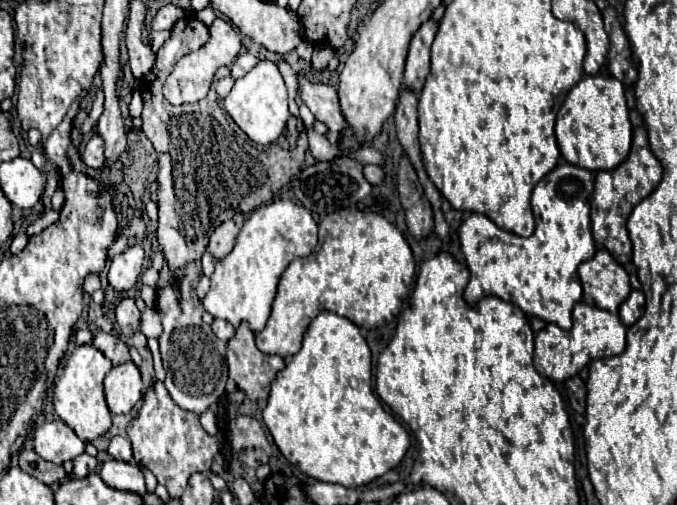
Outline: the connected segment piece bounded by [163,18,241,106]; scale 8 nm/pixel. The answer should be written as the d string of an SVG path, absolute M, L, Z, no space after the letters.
M215 18L215 22L209 26L209 40L207 40L207 44L201 46L197 52L191 52L191 54L183 56L177 62L175 70L165 80L163 96L171 104L175 104L175 106L181 106L185 102L197 102L197 100L205 98L217 68L219 66L229 66L237 58L239 48L241 48L241 40L239 40L239 34L235 32L235 28L227 20L223 20L223 18Z

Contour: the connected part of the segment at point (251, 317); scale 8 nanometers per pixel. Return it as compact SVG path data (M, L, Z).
M275 200L259 206L249 220L245 220L235 248L215 262L211 288L201 300L205 312L223 318L233 326L247 320L253 332L261 332L271 314L271 304L277 292L283 270L295 258L311 254L317 244L317 222L311 212L291 200Z

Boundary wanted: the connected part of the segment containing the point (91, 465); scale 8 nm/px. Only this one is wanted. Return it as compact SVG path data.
M87 452L81 454L81 456L77 456L77 458L73 460L73 474L75 474L77 478L85 478L87 474L91 474L91 472L95 472L95 470L97 470L97 460L95 460L93 456L89 456Z

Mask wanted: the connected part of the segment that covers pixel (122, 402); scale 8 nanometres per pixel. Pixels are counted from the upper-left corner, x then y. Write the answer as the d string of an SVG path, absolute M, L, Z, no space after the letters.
M133 360L113 366L105 376L105 398L111 414L129 414L143 398L143 380Z

